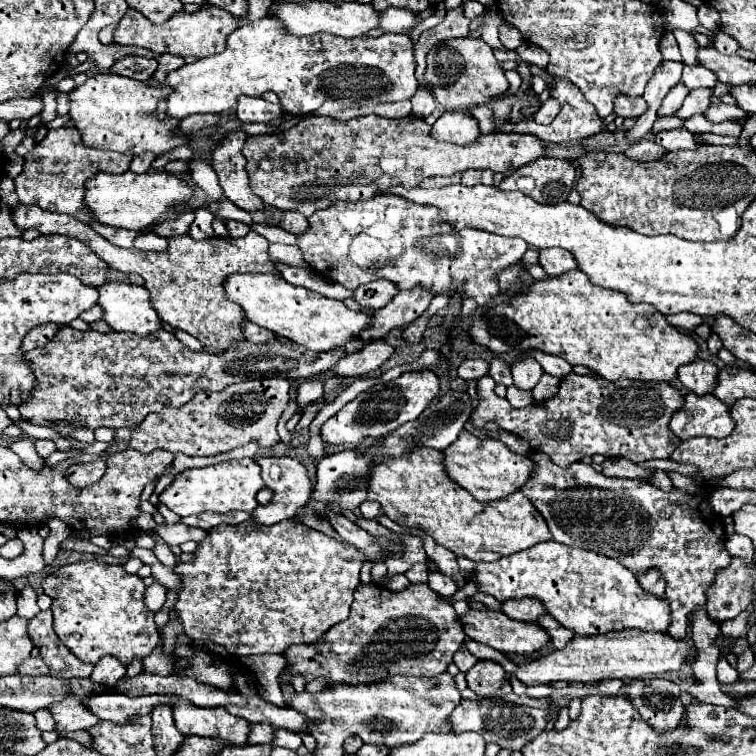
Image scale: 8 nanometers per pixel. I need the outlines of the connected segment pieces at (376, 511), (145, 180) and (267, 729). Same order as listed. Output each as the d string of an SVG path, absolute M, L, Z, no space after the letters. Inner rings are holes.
M364 501L364 503L360 505L360 513L362 513L364 519L376 519L376 517L384 515L384 509L378 507L374 501Z
M98 173L98 177L92 177L86 183L86 205L92 209L94 217L106 225L124 227L132 231L142 231L146 225L164 217L172 207L188 201L190 197L194 197L194 189L190 187L190 183L184 177L170 173Z
M252 725L252 731L250 731L250 745L258 745L258 743L268 743L272 741L274 737L274 727L270 725Z

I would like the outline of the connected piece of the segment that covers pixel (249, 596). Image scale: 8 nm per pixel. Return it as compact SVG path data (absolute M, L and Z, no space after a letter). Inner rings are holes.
M286 519L286 521L270 525L270 527L254 525L250 521L244 521L240 525L218 525L210 531L210 537L200 543L200 547L196 551L196 559L192 563L180 563L174 567L184 575L184 589L178 595L176 611L184 625L184 633L188 637L192 637L194 641L212 641L216 645L222 645L230 655L246 655L248 657L248 655L264 655L264 653L284 653L290 645L318 641L322 633L326 633L332 625L336 625L348 617L348 611L352 605L352 593L360 583L362 561L366 561L366 557L362 557L362 553L358 553L358 549L354 549L352 545L340 543L316 529L310 529L302 523L294 523L292 519Z

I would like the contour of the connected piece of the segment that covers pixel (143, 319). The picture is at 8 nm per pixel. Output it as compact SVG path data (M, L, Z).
M110 281L98 287L98 291L98 303L104 309L104 321L114 331L126 331L138 337L148 337L162 329L162 319L154 311L146 287Z

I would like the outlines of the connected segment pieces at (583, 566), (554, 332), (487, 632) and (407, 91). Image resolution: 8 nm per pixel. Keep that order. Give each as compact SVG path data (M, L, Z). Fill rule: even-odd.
M556 541L538 543L526 551L506 555L492 563L476 561L476 567L468 579L476 583L478 593L492 595L500 603L508 599L522 599L522 597L538 599L546 607L546 613L550 613L564 627L572 629L576 635L598 635L598 633L608 633L608 631L618 631L618 629L666 631L670 623L670 607L666 605L666 601L650 597L650 593L642 591L636 577L624 565L620 565L618 561L610 557L598 555L594 551L574 549Z
M582 271L564 273L562 277L552 277L546 281L536 281L524 295L518 295L512 303L490 307L482 319L476 319L472 323L470 337L496 353L514 351L518 355L528 349L540 349L566 359L570 365L584 365L596 377L608 381L636 379L672 383L678 375L678 367L694 363L700 353L700 347L692 339L692 335L680 333L652 305L630 303L624 293L596 287Z
M468 611L464 617L460 617L464 631L470 639L484 643L492 649L498 649L502 653L514 653L514 655L534 655L542 651L550 643L550 635L546 629L542 629L538 623L528 621L516 621L506 617L502 611Z
M264 17L230 33L222 53L172 71L168 85L174 93L168 97L166 113L178 119L192 113L224 113L236 109L240 95L262 95L266 91L274 91L284 111L298 117L316 111L326 99L398 103L414 95L418 87L414 71L414 43L408 35L342 39L316 33L314 37L296 37L286 33L278 17ZM226 69L230 69L230 77L226 77Z

